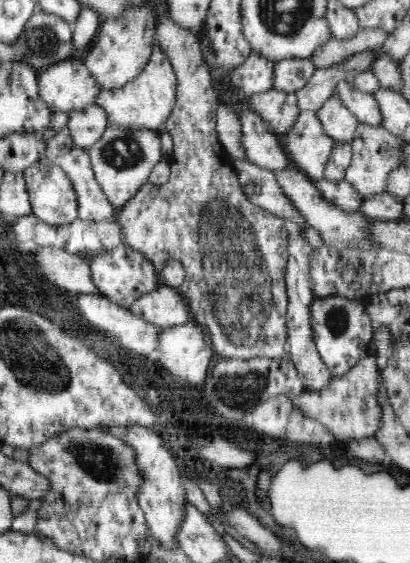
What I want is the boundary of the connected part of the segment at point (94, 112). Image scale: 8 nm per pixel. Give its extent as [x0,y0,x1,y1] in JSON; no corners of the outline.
[69,103,108,150]

